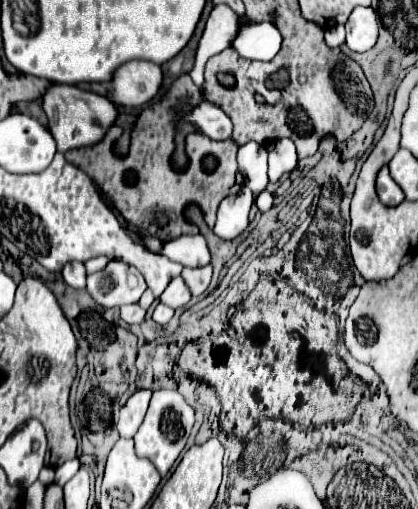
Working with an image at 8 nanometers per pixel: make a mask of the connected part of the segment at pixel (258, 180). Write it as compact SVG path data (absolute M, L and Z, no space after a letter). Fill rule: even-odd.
M248 142L238 150L238 168L244 174L246 186L260 194L268 188L268 164L266 164L266 148L258 142Z

